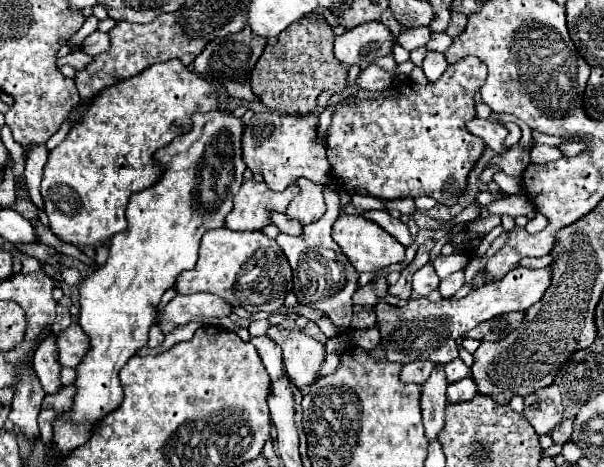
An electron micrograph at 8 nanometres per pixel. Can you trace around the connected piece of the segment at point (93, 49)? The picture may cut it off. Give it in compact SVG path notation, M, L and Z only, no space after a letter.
M93 31L81 45L81 51L91 55L91 57L95 57L107 49L109 49L109 35L101 33L101 31Z

